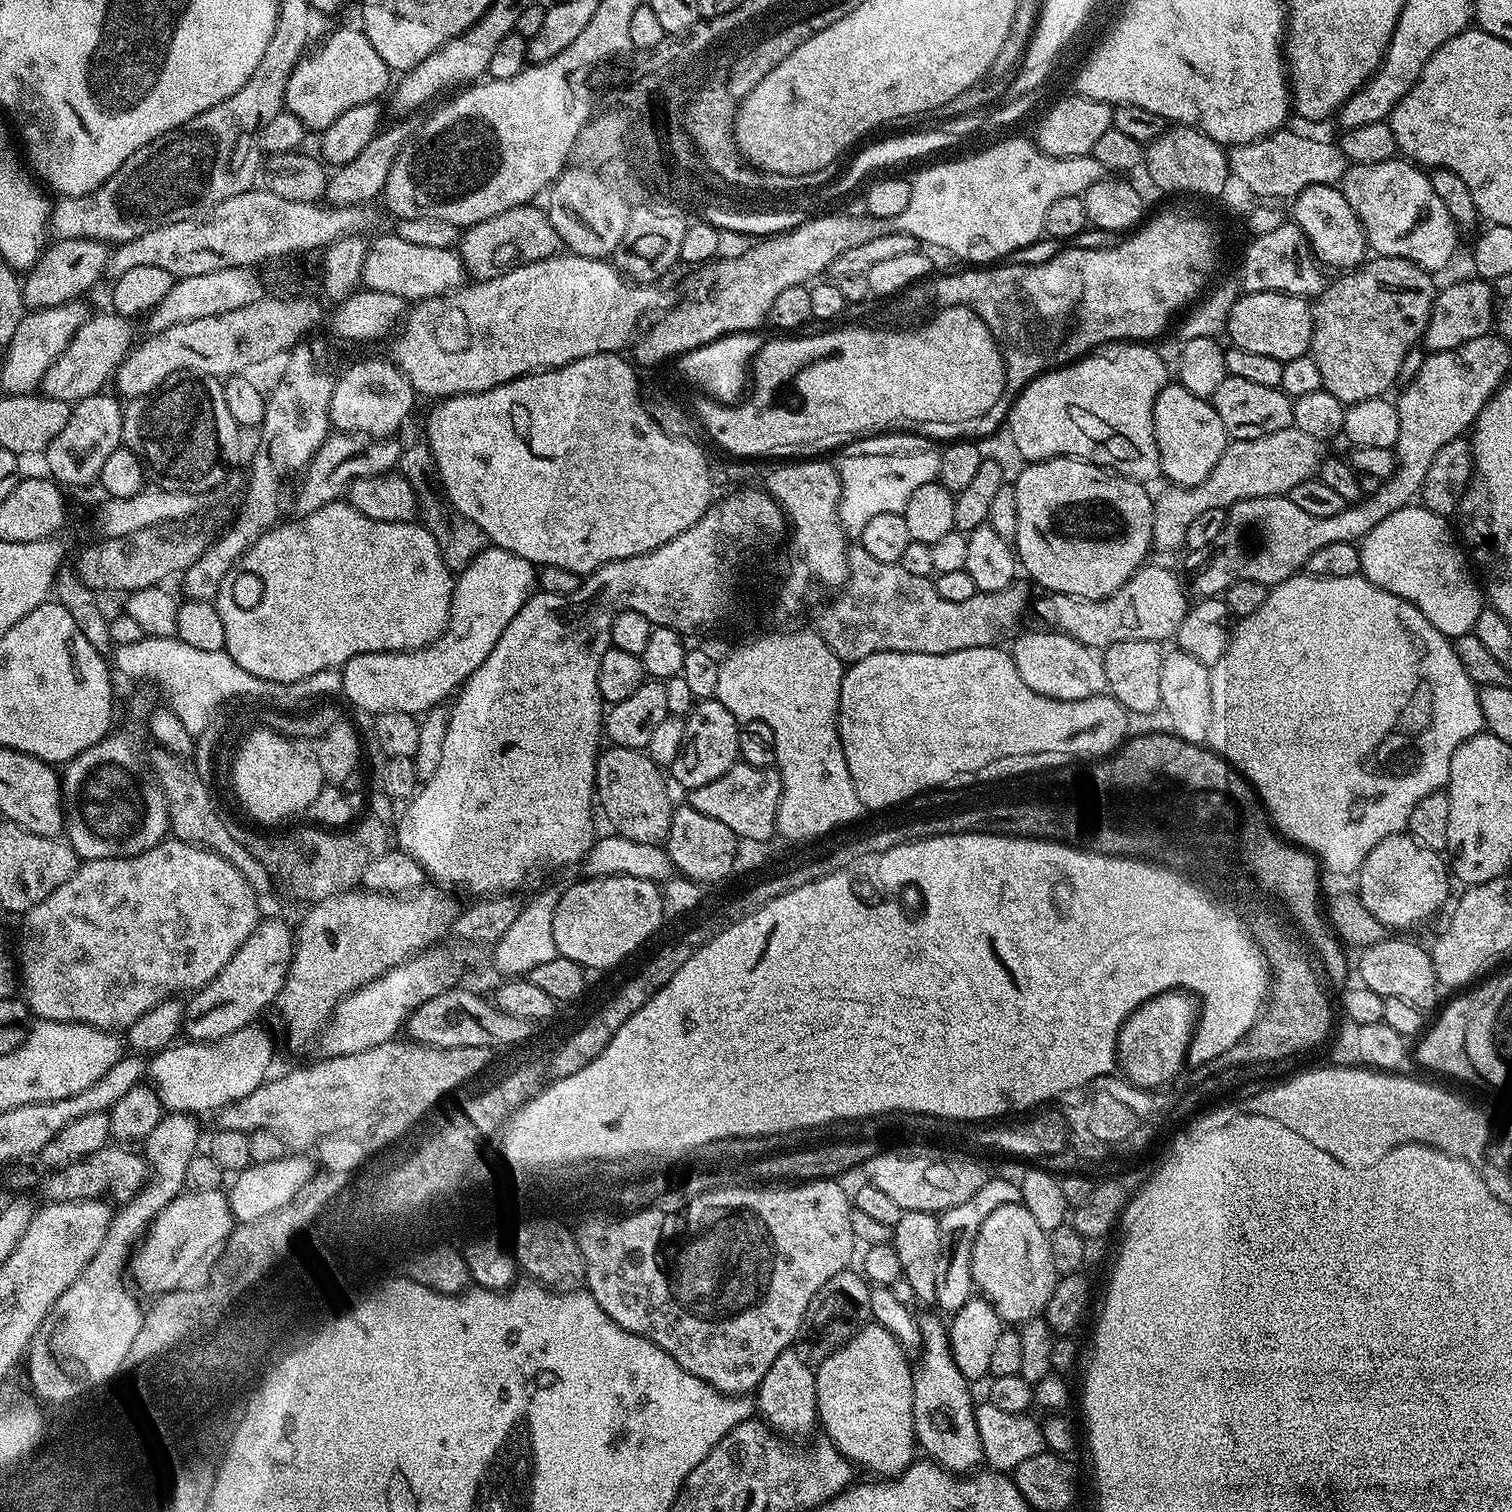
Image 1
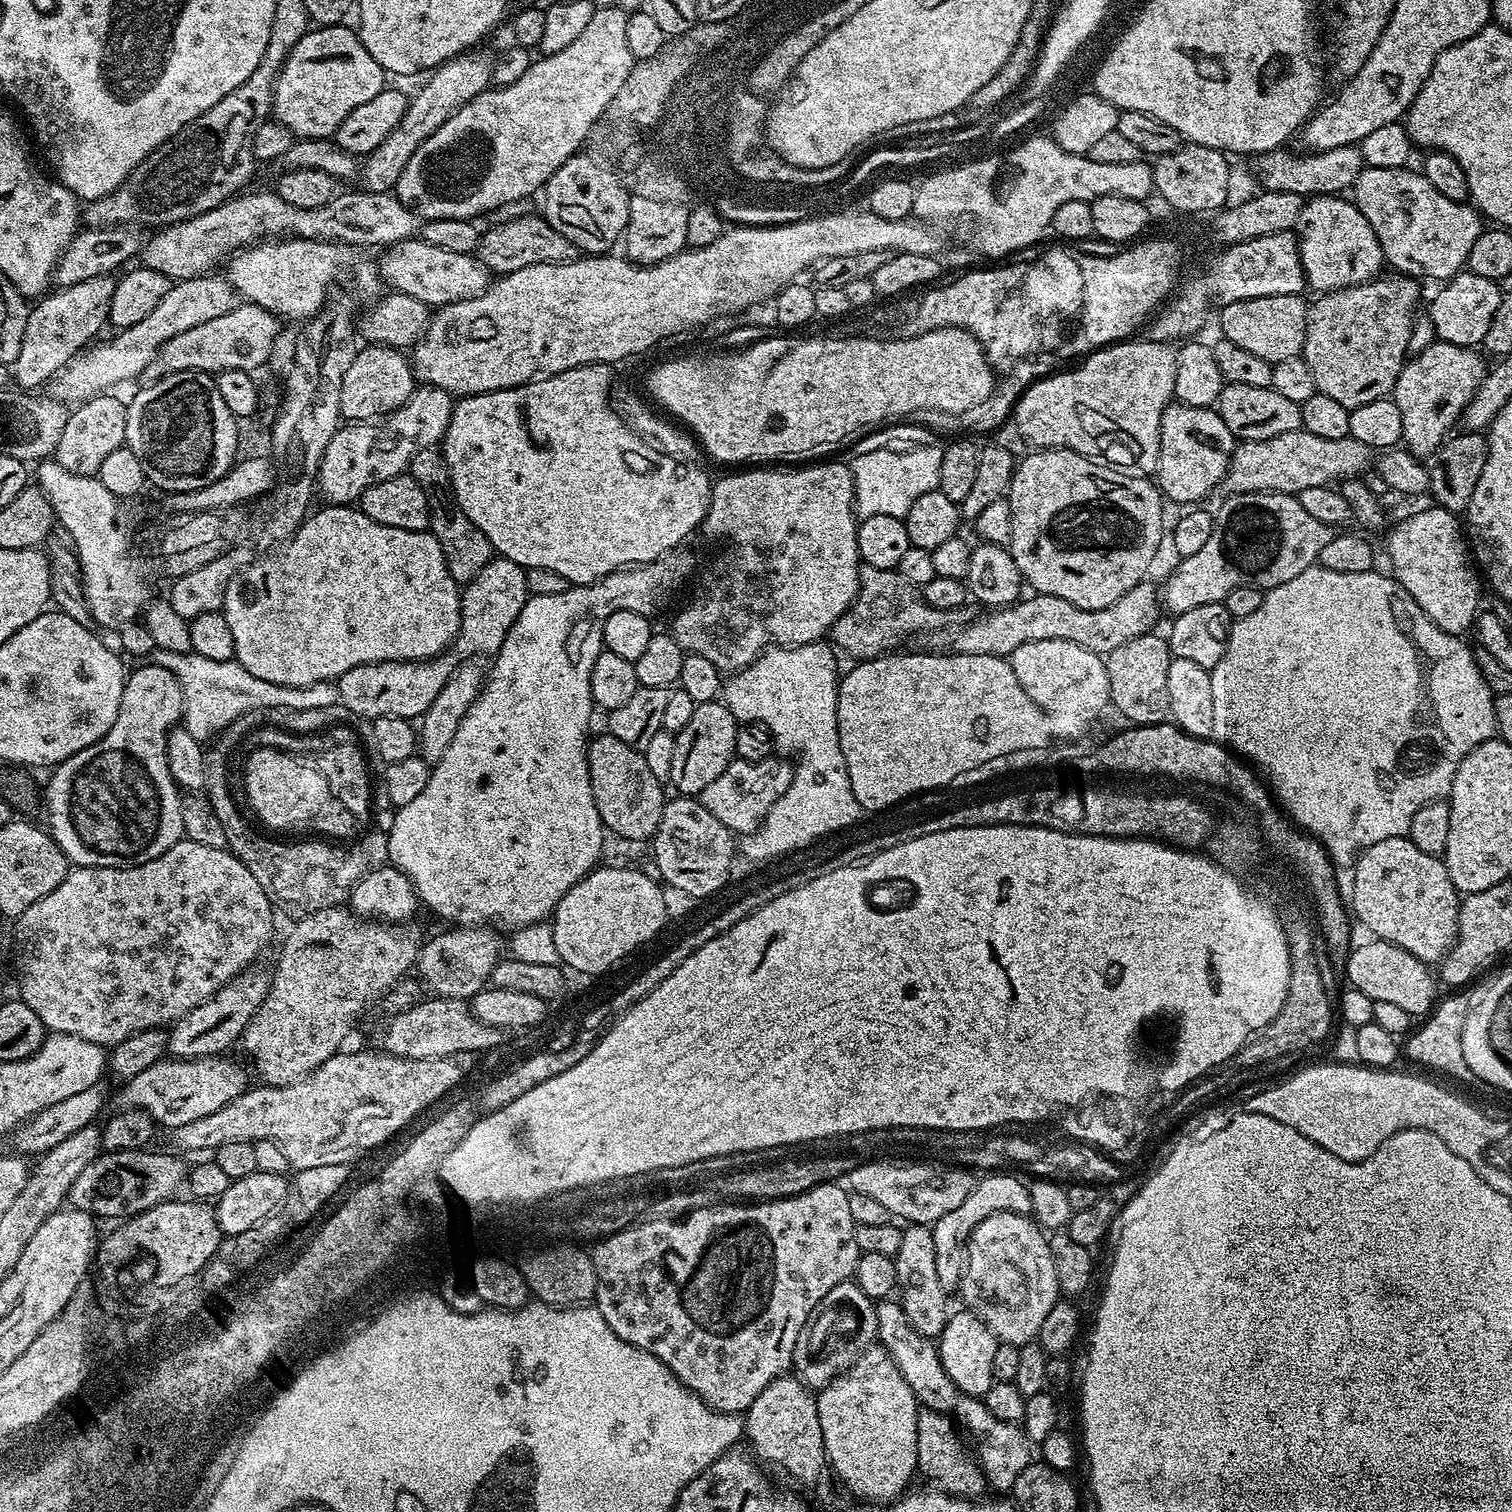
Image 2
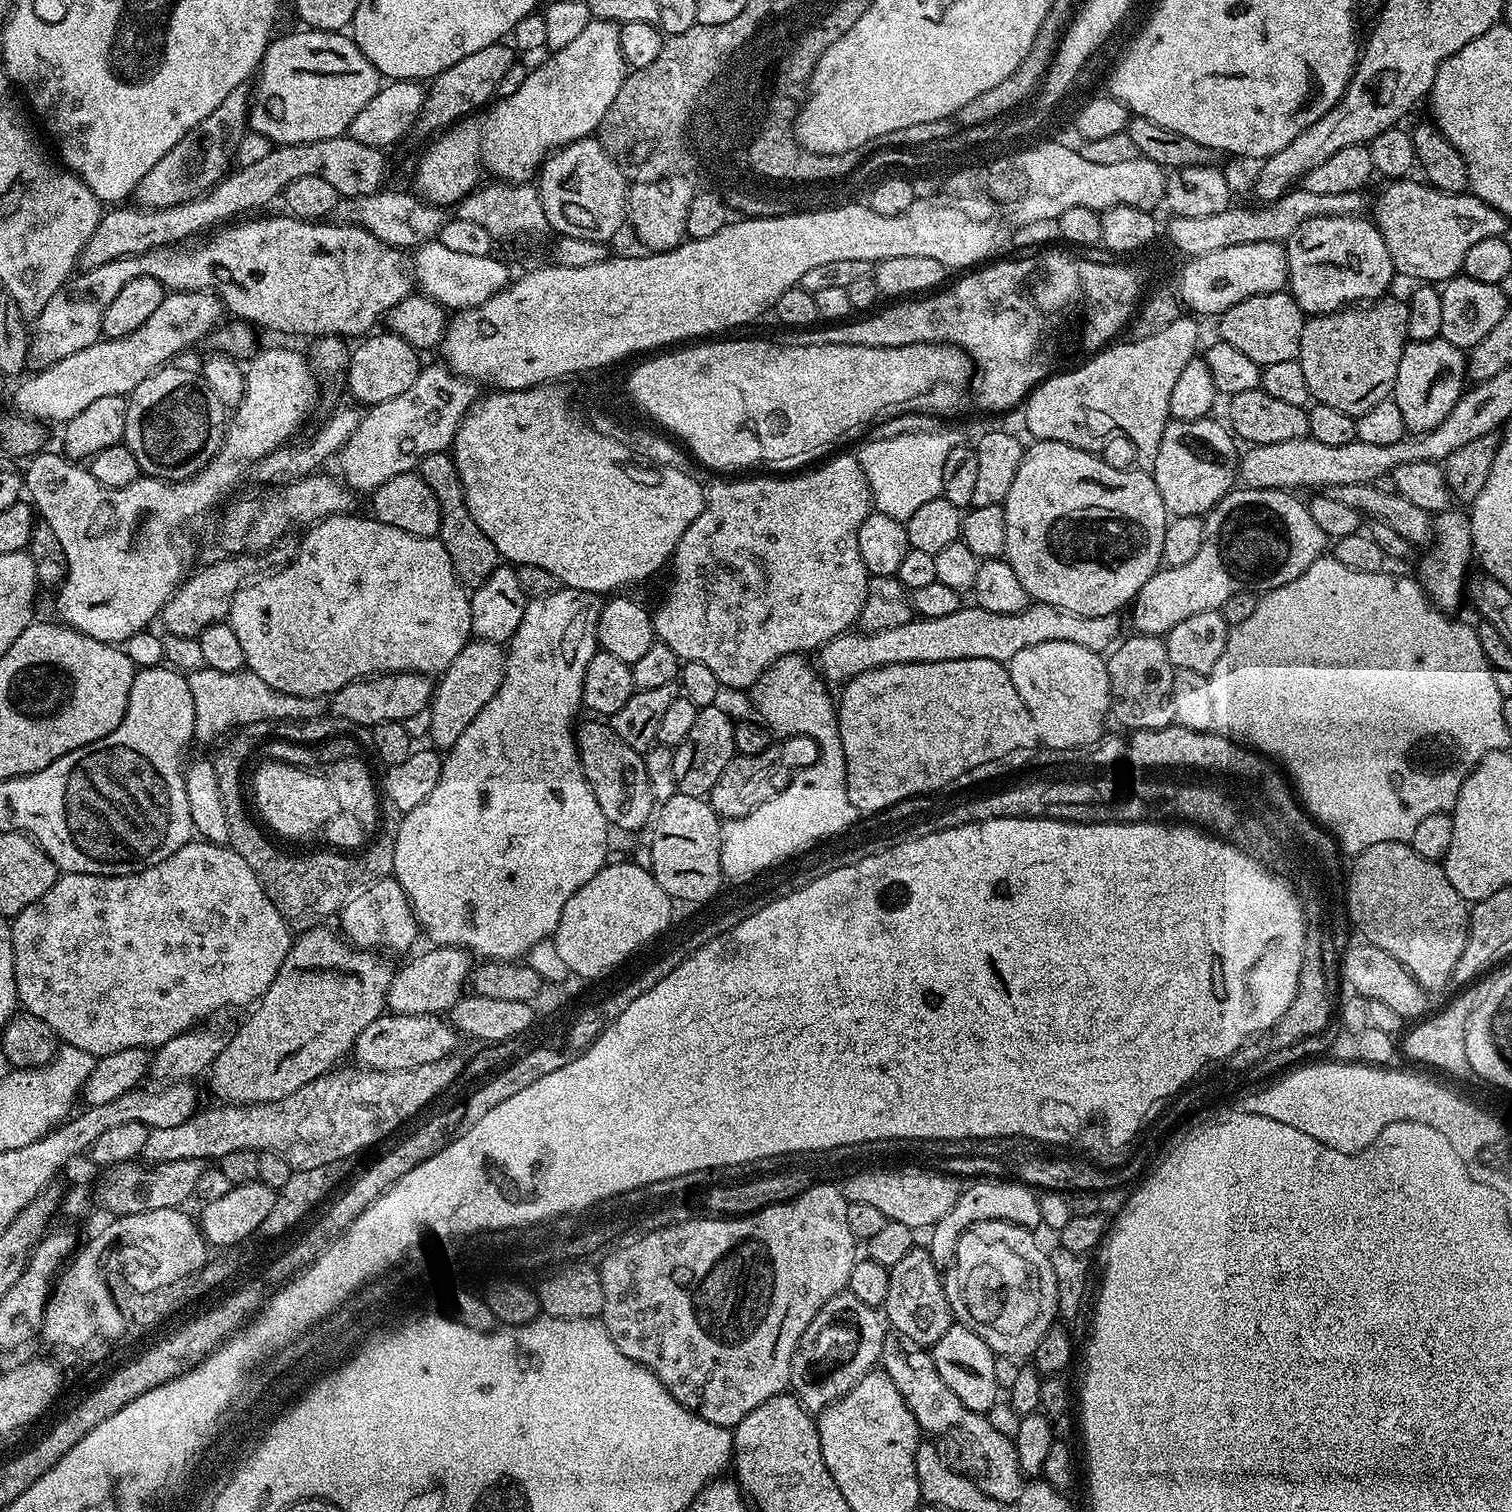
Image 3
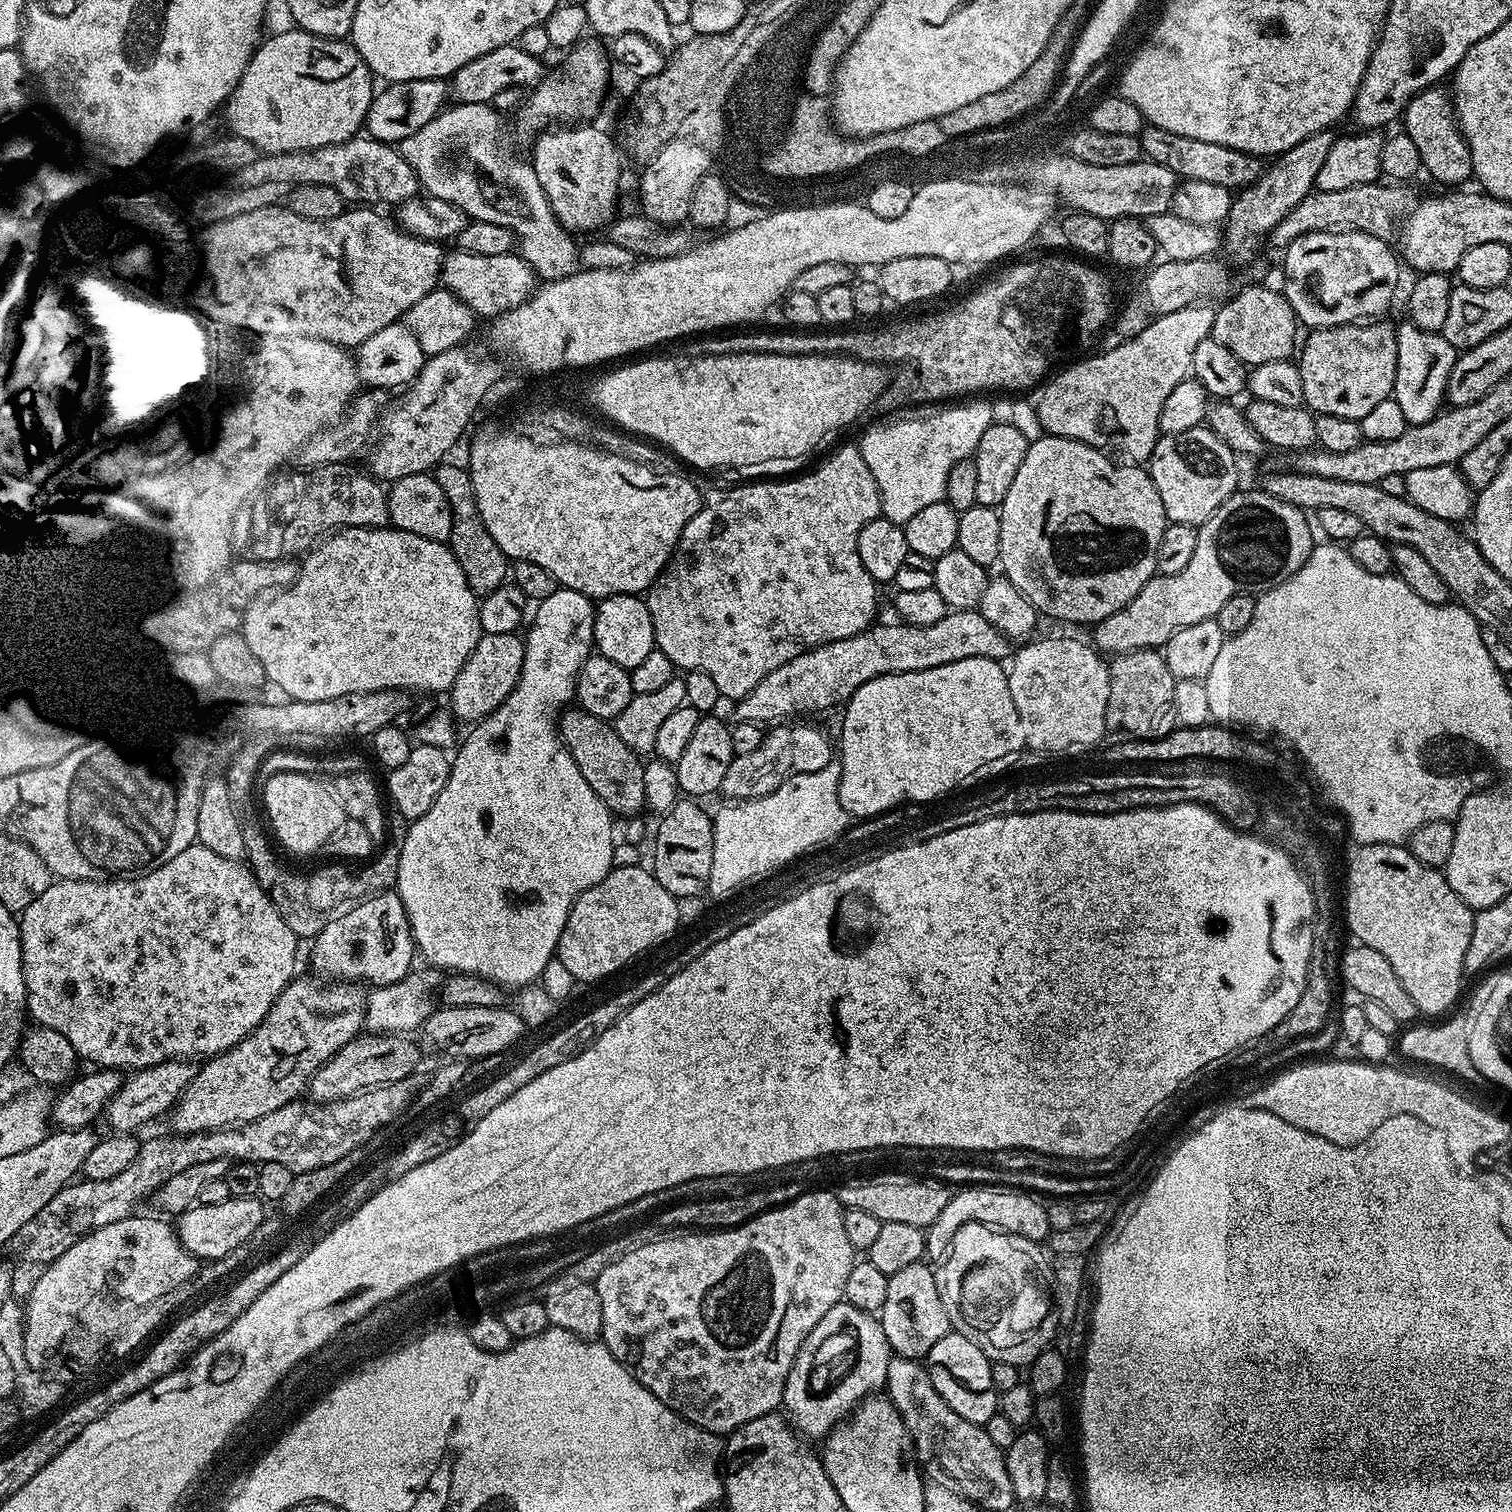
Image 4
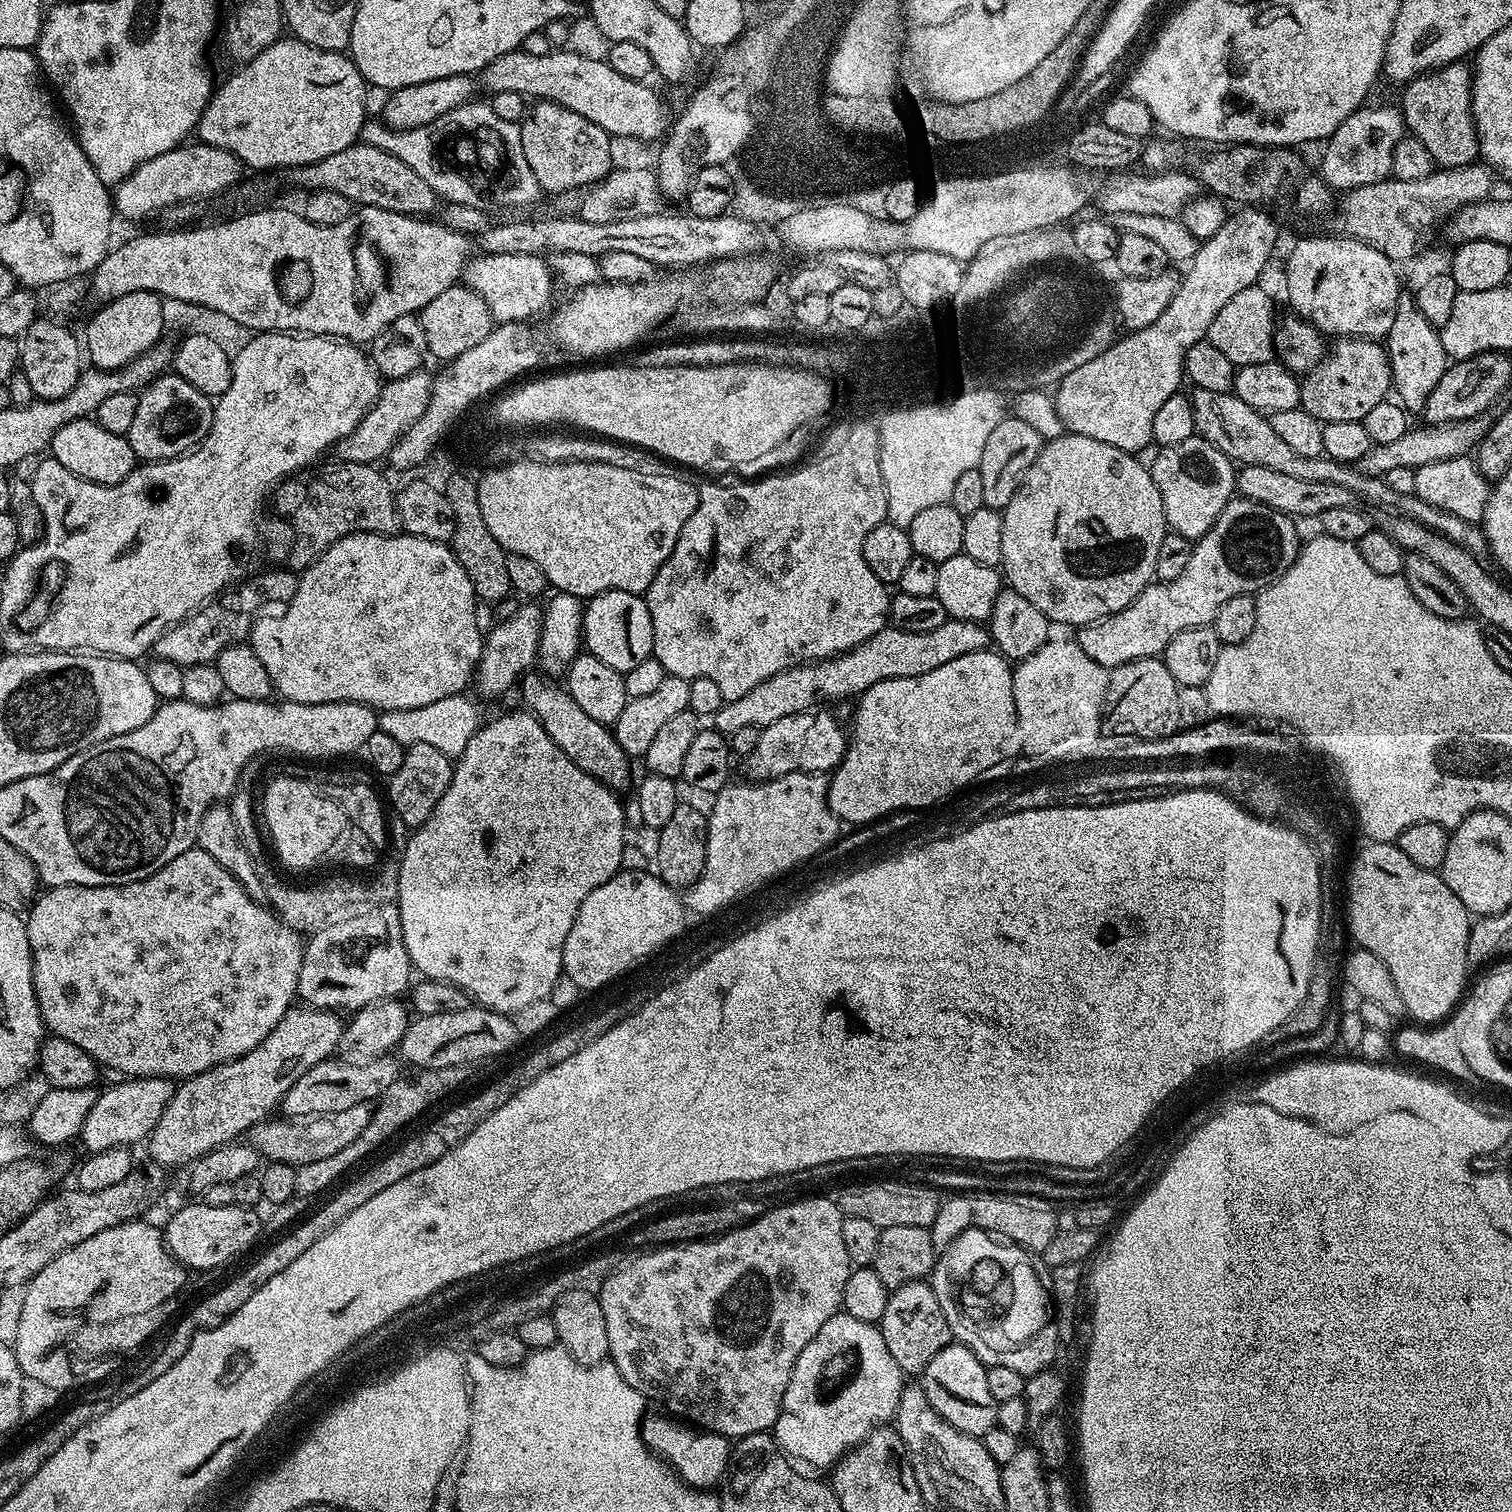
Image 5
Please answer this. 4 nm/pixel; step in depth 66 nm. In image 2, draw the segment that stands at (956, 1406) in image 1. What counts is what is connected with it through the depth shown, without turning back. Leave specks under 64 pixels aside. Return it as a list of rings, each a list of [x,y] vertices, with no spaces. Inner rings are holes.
[[[931,1410],[921,1411],[918,1418],[918,1462],[919,1475],[929,1480],[929,1485],[950,1496],[961,1496],[963,1500],[976,1500],[985,1495],[984,1471],[970,1453],[964,1449],[958,1433],[952,1429],[953,1417]]]

